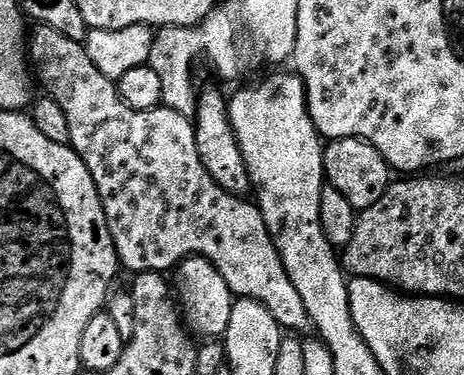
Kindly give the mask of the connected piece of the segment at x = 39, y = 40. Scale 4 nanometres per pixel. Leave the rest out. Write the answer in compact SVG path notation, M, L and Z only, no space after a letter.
M36 26L34 30L35 32L32 35L30 32L29 35L29 63L33 68L34 78L37 80L38 86L40 83L47 90L44 91L46 98L57 101L57 105L61 105L61 110L64 111L66 119L69 120L69 137L71 138L69 145L78 153L81 161L85 161L85 169L89 169L89 173L93 177L93 185L97 185L97 193L101 197L101 205L105 209L105 221L109 221L109 233L113 237L113 245L119 254L120 264L126 270L128 267L131 273L141 271L167 273L170 272L170 267L171 270L178 268L179 264L185 259L192 257L207 259L217 269L217 273L221 273L221 277L225 277L225 285L229 285L232 296L240 299L252 299L261 305L265 305L265 309L269 309L269 313L273 313L273 317L279 322L279 326L288 332L310 332L312 330L311 318L305 309L305 301L301 301L301 293L297 293L297 285L293 285L293 281L277 253L273 237L265 225L265 217L254 202L237 195L230 195L228 191L221 189L221 185L217 185L217 181L213 181L213 177L209 177L205 165L201 165L201 157L197 157L194 122L188 116L162 105L154 107L151 111L138 111L129 105L125 105L125 101L119 96L116 80L105 77L105 73L101 73L101 69L97 69L97 65L93 65L93 61L83 43L78 43L61 33L57 33L57 29Z

